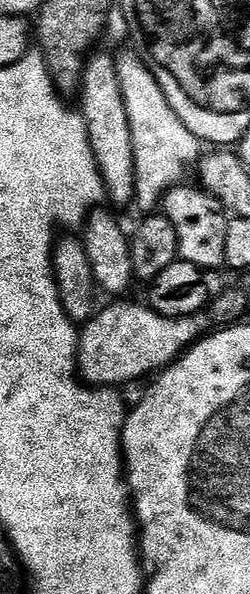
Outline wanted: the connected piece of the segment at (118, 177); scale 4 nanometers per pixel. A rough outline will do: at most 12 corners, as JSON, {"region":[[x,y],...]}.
{"region":[[92,52],[81,112],[103,187],[135,200],[133,139],[116,58]]}

